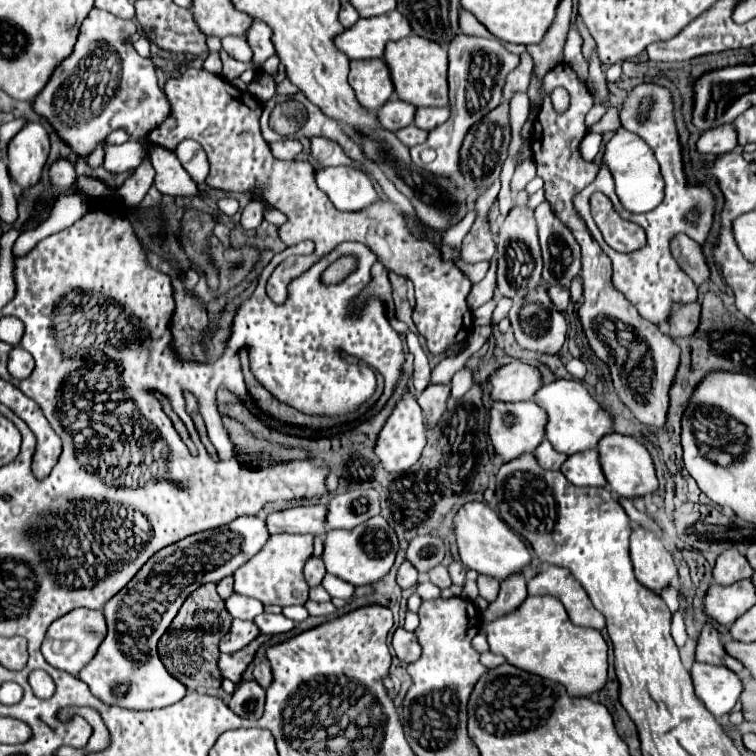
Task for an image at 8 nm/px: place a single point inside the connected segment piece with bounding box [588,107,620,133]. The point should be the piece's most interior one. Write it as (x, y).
(609, 122)

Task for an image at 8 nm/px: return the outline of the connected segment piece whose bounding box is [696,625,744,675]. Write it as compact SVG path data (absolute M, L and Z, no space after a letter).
M706 625L700 633L700 639L698 639L698 645L696 645L696 661L710 663L710 665L728 665L728 669L734 669L736 675L740 675L742 669L744 669L744 665L740 661L736 661L734 657L730 657L722 649L720 635L710 625Z

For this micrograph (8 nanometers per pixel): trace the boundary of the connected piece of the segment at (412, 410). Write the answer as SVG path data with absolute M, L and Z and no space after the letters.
M406 395L380 431L380 461L388 471L412 467L426 445L426 419L414 395Z

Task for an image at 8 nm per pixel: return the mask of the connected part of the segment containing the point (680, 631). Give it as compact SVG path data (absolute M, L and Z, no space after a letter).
M676 613L672 615L672 637L674 637L674 643L678 647L684 647L688 635L686 635L686 629L684 629L684 621L682 621L682 613Z

